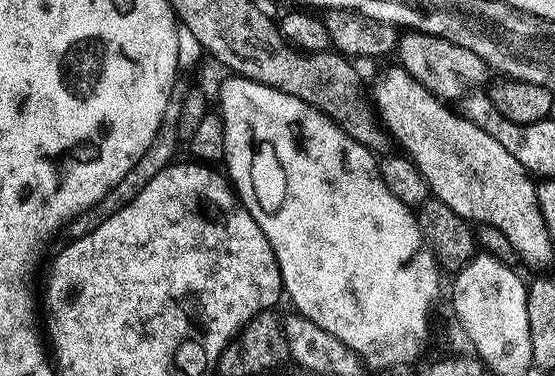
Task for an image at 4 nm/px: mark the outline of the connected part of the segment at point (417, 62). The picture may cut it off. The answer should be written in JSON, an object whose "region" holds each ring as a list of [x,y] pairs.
{"region":[[[413,30],[405,35],[405,39],[403,36],[398,43],[399,66],[410,72],[437,99],[452,101],[448,99],[462,98],[461,100],[463,100],[465,97],[471,96],[477,89],[483,88],[480,86],[484,82],[486,82],[485,84],[489,82],[488,72],[490,73],[490,67],[478,57],[477,53],[471,52],[470,49],[462,48],[462,46],[454,44],[448,39],[424,35],[420,31]]]}

